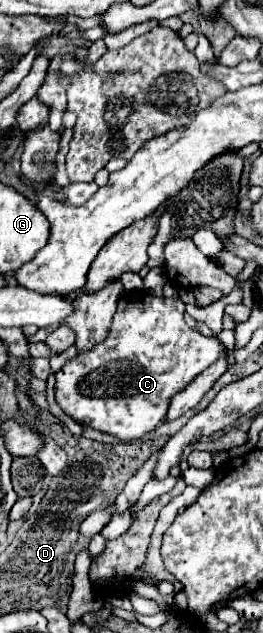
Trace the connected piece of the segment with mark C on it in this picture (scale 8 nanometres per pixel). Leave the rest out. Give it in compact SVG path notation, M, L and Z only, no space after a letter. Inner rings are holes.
M147 290L123 294L117 304L117 312L113 316L107 338L95 348L77 354L59 372L55 372L55 402L61 406L61 410L79 424L111 434L123 442L139 440L147 432L155 430L155 426L163 422L171 398L185 390L197 374L207 370L219 358L229 356L229 350L217 336L207 338L189 328L183 320L183 312L185 304L177 296L157 298L151 296Z

